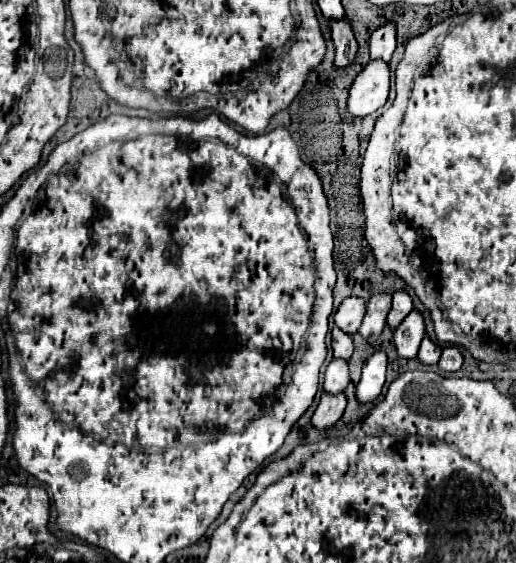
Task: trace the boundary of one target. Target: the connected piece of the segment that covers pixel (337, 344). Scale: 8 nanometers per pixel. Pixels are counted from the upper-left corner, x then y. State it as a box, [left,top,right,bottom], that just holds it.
[331,328,353,360]

